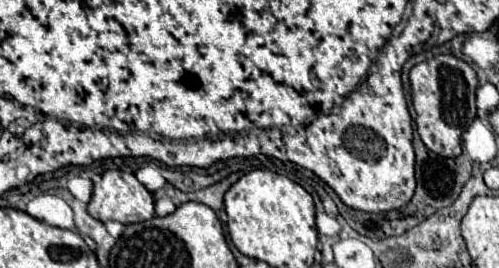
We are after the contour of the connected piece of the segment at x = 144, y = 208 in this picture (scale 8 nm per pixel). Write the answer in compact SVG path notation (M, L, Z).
M107 170L101 174L101 178L93 186L93 194L91 194L87 212L95 220L101 220L101 222L115 220L121 224L135 224L135 222L151 220L153 218L153 206L155 206L155 200L151 196L151 192L147 188L143 188L143 184L139 184L139 180L133 173Z

